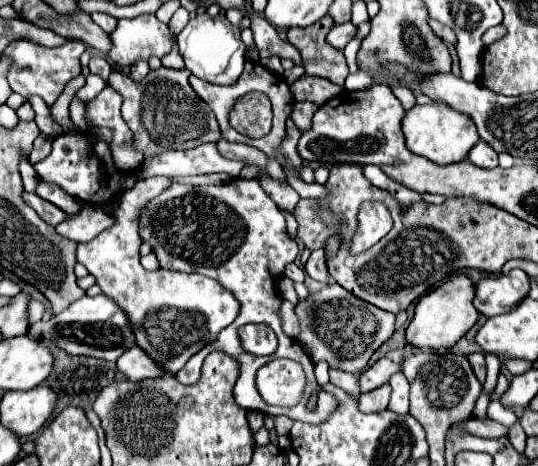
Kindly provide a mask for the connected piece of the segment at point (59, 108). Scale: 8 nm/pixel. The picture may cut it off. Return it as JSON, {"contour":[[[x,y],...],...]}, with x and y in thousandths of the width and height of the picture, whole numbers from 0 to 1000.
{"contour":[[[154,163],[136,167],[136,172],[121,185],[117,202],[113,202],[102,223],[95,227],[95,253],[112,266],[119,285],[147,281],[130,258],[128,223],[132,223],[132,215],[136,215],[139,197],[143,197],[154,180],[158,180],[158,167],[154,167]]]}

